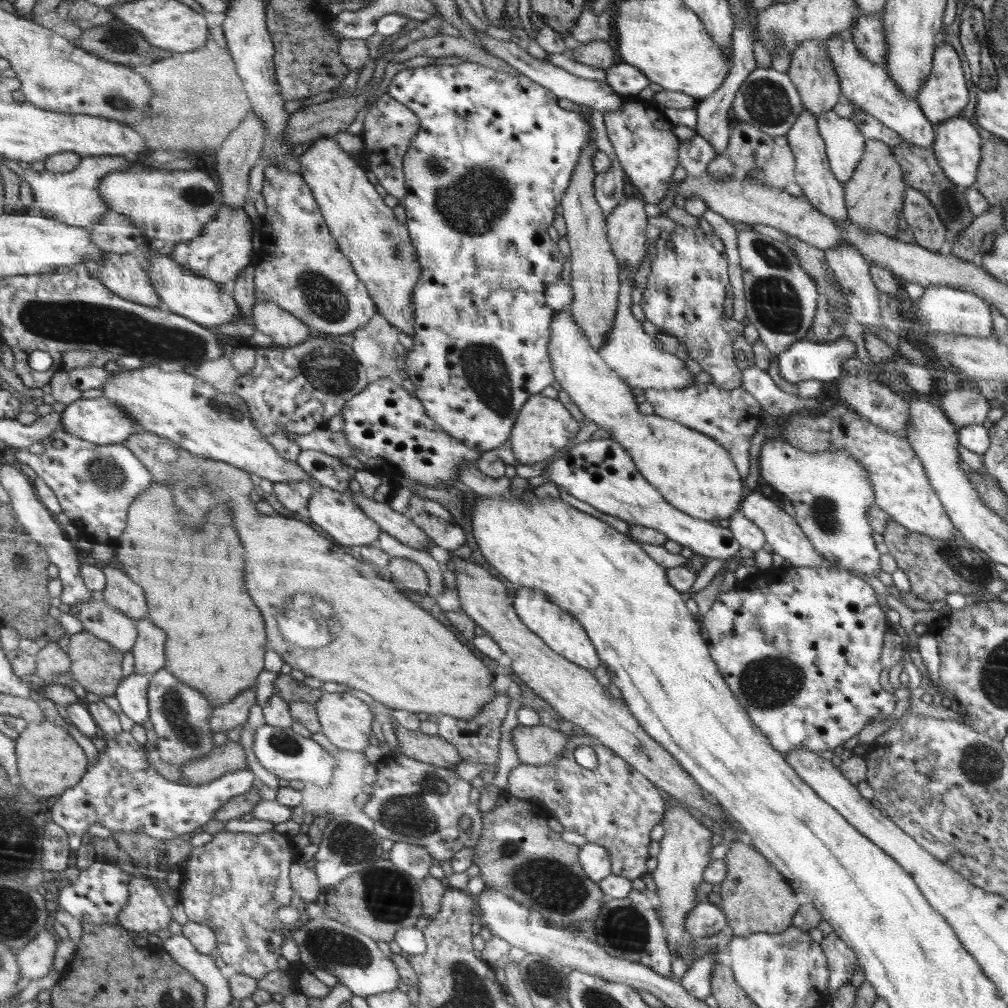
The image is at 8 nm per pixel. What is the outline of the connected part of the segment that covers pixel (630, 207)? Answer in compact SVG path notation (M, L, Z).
M640 195L625 198L608 217L608 235L614 254L623 269L630 271L633 279L646 250L646 222L648 216Z

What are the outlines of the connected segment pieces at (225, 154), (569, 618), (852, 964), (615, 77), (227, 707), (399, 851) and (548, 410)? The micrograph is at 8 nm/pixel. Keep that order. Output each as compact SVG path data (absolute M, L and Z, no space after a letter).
M251 108L245 114L242 124L230 135L228 141L224 144L222 151L217 158L217 171L222 180L222 190L225 195L225 205L238 210L244 208L247 197L252 196L249 186L249 174L255 166L256 160L261 158L262 146L264 145L264 136L267 128L263 120Z
M519 586L514 589L514 592L514 602L517 613L521 615L522 623L526 624L534 634L541 636L552 650L586 669L595 670L601 665L600 656L592 640L589 639L588 632L564 607L554 603L543 590Z
M834 932L823 938L821 947L827 958L830 992L834 994L851 980L858 966L857 954Z
M618 62L606 69L605 75L607 83L614 89L614 92L623 96L635 97L650 83L642 70L628 62Z
M256 686L246 690L241 697L234 698L234 702L218 706L211 717L214 732L225 732L242 726L248 718L250 708L256 704Z
M406 842L393 843L389 853L389 859L394 866L413 875L417 880L430 875L429 868L436 864L427 848Z
M541 394L530 396L522 405L517 416L517 423L513 427L511 442L512 452L518 462L523 465L542 462L562 450L580 430L577 420L573 417L565 403Z

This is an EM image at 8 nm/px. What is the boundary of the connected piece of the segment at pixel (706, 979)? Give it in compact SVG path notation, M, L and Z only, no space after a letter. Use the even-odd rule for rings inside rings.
M711 952L694 960L689 969L679 978L681 985L698 1000L705 1000L712 993L714 967L718 963L717 953Z

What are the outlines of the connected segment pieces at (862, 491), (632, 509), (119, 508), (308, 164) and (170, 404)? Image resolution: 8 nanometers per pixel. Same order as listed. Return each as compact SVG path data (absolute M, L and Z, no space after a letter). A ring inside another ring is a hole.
M770 439L766 441L760 449L759 452L759 468L762 478L766 481L765 485L771 486L774 492L780 493L780 498L784 502L784 511L786 511L799 525L800 528L804 531L804 534L808 537L808 540L811 540L812 546L828 560L834 561L835 564L838 564L838 568L844 568L846 570L852 570L852 572L858 572L861 576L868 577L869 580L876 580L877 574L880 572L880 554L876 550L876 542L872 540L872 529L870 528L868 521L868 510L876 504L876 493L874 491L874 486L872 485L872 479L870 479L870 474L868 469L864 467L864 463L860 459L856 459L848 450L841 450L841 448L833 448L833 450L825 450L824 452L813 452L812 454L809 451L804 451L800 447L796 447L793 443L786 442L785 439Z
M616 438L590 439L578 443L548 464L542 476L548 478L548 482L556 485L559 490L564 490L602 513L624 520L628 525L654 528L668 539L679 542L708 559L730 559L742 548L728 526L715 526L712 521L694 518L693 515L678 510L637 469L632 455Z
M59 427L42 443L47 448L44 454L38 455L31 453L28 449L19 449L16 452L16 457L21 463L26 463L32 467L56 491L64 507L65 514L72 519L72 523L77 528L90 532L90 540L94 544L116 544L117 540L124 536L124 530L128 526L130 504L134 504L134 500L137 500L138 496L146 493L156 480L153 474L150 474L151 470L125 443L94 444L84 438L74 436L63 427ZM56 440L62 440L64 447L56 448Z
M324 135L324 138L314 140L314 144L300 156L303 164L301 178L312 188L314 197L321 208L321 214L328 224L329 230L340 244L340 251L349 258L358 278L369 290L369 294L376 303L377 312L380 313L398 332L404 332L413 338L414 334L414 303L412 294L414 288L423 273L423 266L418 262L412 239L408 238L406 226L402 226L396 216L392 214L392 208L388 208L380 194L374 190L374 186L366 180L366 174L356 166L356 162L342 151L338 146L335 135Z
M144 365L136 370L122 368L102 389L104 396L125 406L147 432L169 438L198 456L229 462L273 483L308 481L317 487L316 479L308 471L295 460L285 458L261 434L241 396L218 390L195 373L186 369L166 372L160 365Z

